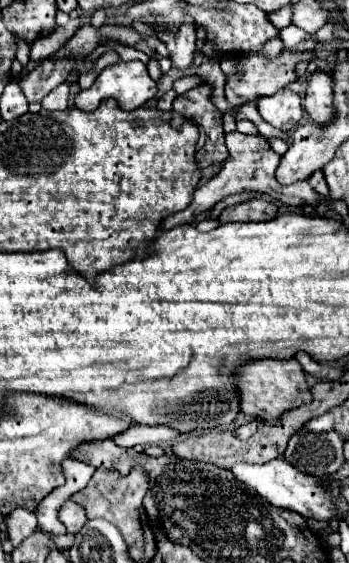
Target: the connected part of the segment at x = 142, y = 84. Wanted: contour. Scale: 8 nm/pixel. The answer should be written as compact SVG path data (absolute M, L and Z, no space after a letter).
M120 61L120 63L116 63L116 65L106 67L106 69L100 73L98 81L96 81L90 89L80 91L80 93L76 95L74 105L78 105L78 109L82 109L82 111L94 111L94 109L100 105L102 99L112 97L112 99L118 101L118 105L120 105L124 111L134 111L134 109L142 107L146 101L154 99L156 93L158 93L156 81L150 79L150 75L148 75L144 63L140 63L140 61L128 61L128 63Z

